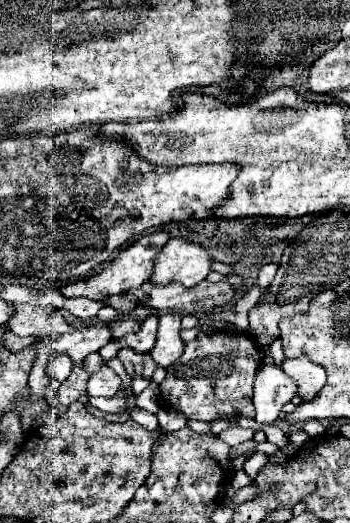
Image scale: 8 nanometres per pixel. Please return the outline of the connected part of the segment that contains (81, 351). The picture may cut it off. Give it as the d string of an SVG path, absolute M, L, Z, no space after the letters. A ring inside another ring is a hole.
M95 324L89 328L79 328L67 334L61 334L53 344L57 354L71 354L73 362L81 362L91 352L97 352L103 344L111 340L109 324Z

